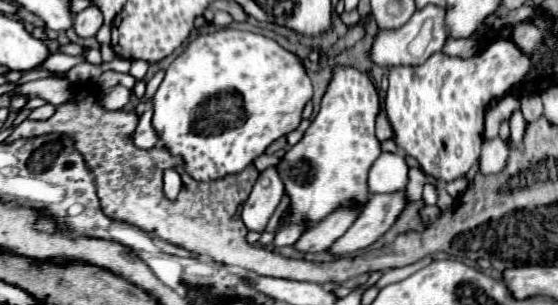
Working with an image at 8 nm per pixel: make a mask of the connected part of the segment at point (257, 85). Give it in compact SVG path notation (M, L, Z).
M220 28L192 40L188 48L166 68L164 80L152 98L152 126L162 144L174 156L184 160L184 168L194 180L210 182L242 172L256 156L264 154L276 138L296 130L302 120L302 108L310 98L312 82L294 54L262 34Z

